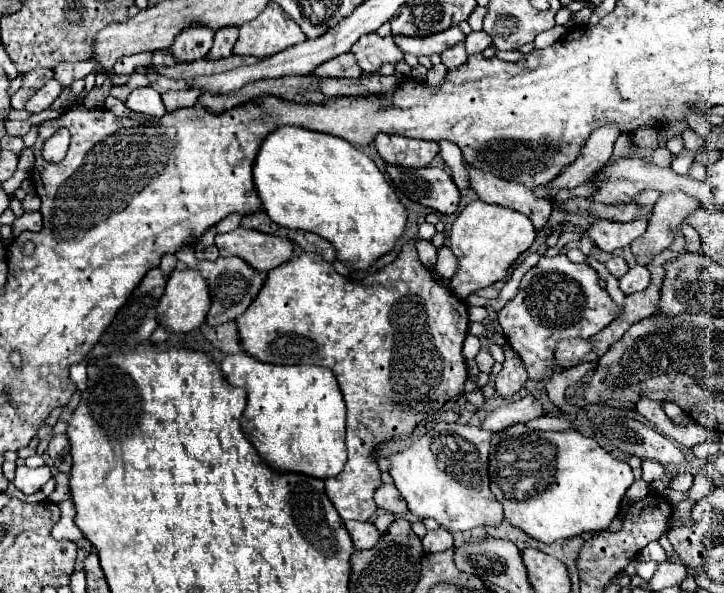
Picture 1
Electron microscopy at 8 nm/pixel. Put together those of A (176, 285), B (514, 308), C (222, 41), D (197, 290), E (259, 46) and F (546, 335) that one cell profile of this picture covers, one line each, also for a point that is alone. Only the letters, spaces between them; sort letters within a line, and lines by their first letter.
A D
B F
C
E

